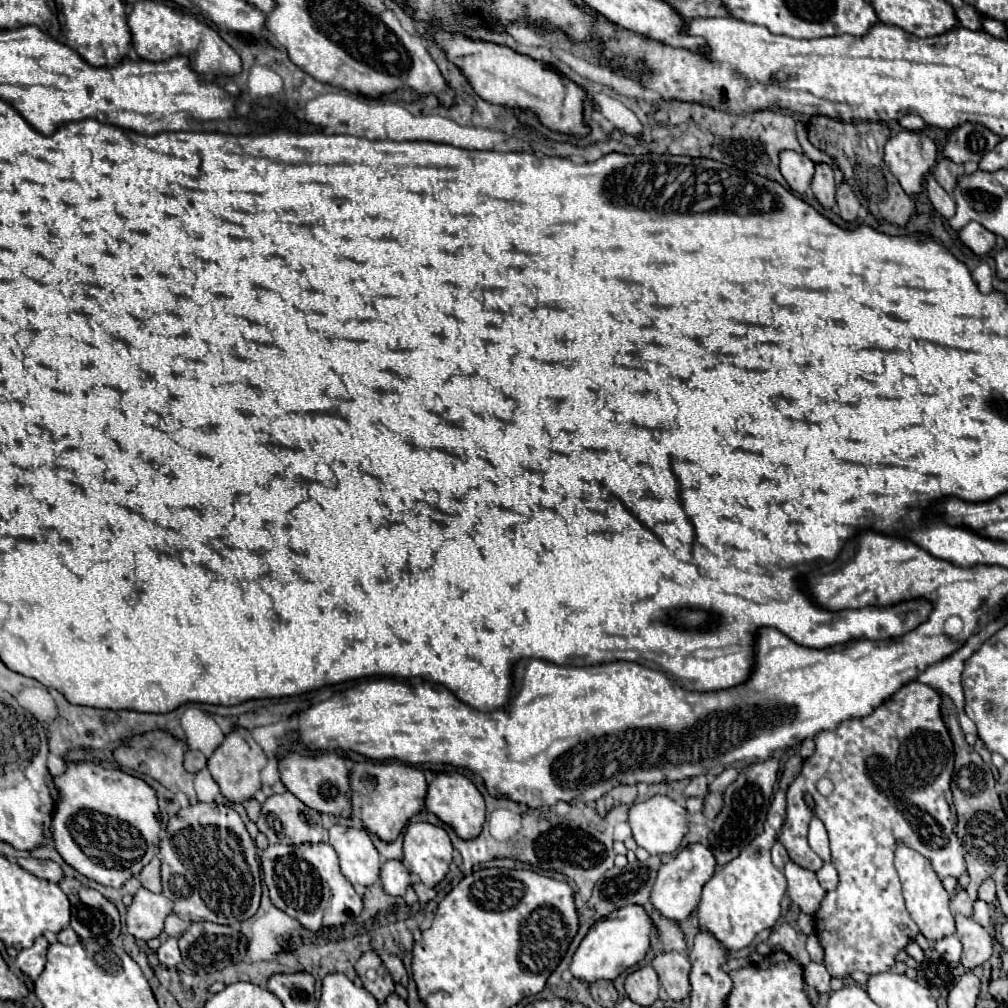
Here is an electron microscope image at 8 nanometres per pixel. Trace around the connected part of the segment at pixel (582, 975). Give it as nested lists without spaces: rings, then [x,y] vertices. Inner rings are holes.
[[[638,905],[622,907],[610,913],[608,917],[598,919],[590,927],[588,935],[582,939],[580,947],[572,957],[570,965],[572,975],[588,985],[592,985],[594,981],[614,981],[618,975],[622,975],[626,969],[634,967],[646,957],[650,949],[650,933],[652,933],[652,923],[644,913],[644,909]]]

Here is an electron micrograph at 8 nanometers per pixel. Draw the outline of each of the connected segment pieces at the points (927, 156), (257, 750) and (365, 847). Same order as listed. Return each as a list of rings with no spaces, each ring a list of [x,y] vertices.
[[[900,131],[884,147],[884,163],[908,195],[922,189],[922,177],[936,165],[938,147],[924,131]]]
[[[234,729],[230,735],[226,735],[224,743],[208,759],[208,771],[212,773],[222,795],[230,803],[242,803],[246,799],[252,799],[260,791],[260,787],[262,787],[260,785],[260,771],[264,765],[266,765],[264,751],[252,739],[250,731],[246,731],[246,729]]]
[[[332,825],[328,829],[328,843],[336,849],[340,871],[352,885],[368,887],[378,881],[382,859],[364,829]]]

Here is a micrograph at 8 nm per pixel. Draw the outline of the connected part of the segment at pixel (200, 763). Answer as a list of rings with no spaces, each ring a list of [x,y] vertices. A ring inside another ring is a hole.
[[[188,751],[184,757],[184,767],[188,773],[198,773],[200,769],[206,767],[206,757],[200,751]]]

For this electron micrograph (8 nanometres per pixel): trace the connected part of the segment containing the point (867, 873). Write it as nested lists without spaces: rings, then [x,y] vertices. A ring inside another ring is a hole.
[[[912,681],[894,693],[892,699],[884,701],[874,709],[872,715],[862,717],[860,721],[844,721],[836,731],[822,731],[814,737],[816,751],[804,761],[800,775],[792,781],[786,791],[788,815],[778,833],[778,839],[788,849],[788,855],[794,863],[804,869],[820,869],[822,859],[808,845],[808,823],[816,815],[830,837],[830,855],[832,865],[840,875],[840,883],[834,893],[826,893],[820,909],[814,913],[814,929],[820,945],[826,953],[824,965],[832,977],[846,979],[854,971],[864,971],[868,975],[890,971],[896,965],[896,955],[918,935],[918,927],[906,915],[901,883],[894,869],[894,849],[896,841],[902,839],[908,847],[916,849],[928,857],[940,879],[952,875],[960,877],[966,873],[964,847],[956,839],[954,827],[956,817],[952,815],[950,803],[946,801],[944,789],[948,789],[952,771],[954,771],[954,747],[940,713],[940,693],[924,683]],[[820,779],[830,779],[834,791],[828,797],[822,797],[816,791]],[[804,791],[812,793],[816,809],[810,811],[804,803]]]

